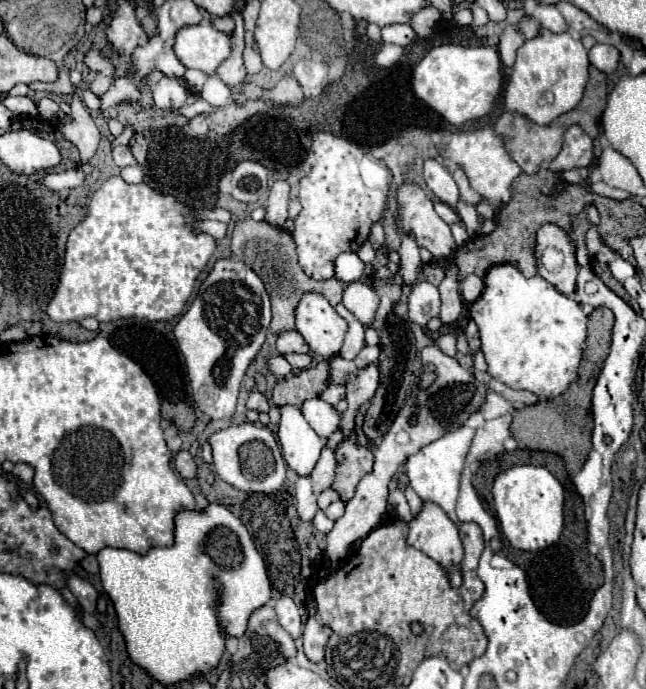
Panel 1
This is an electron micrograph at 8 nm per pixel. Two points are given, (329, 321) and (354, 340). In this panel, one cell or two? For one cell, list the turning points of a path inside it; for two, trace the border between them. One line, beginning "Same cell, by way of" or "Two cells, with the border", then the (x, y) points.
Two cells, with the border (335, 307), (336, 312), (347, 322), (348, 325), (348, 331), (346, 332), (342, 344), (342, 349), (340, 350), (339, 355)

